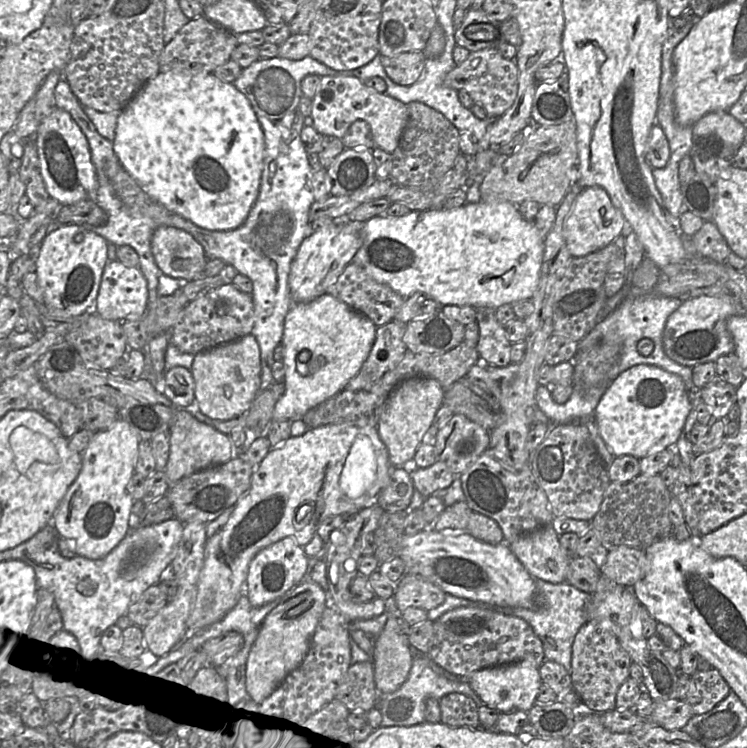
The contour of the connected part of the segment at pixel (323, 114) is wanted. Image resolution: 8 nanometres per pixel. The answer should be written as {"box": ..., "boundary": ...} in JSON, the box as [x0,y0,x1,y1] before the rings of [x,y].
{"box":[311,75,408,154],"boundary":[[[353,75],[321,77],[311,103],[313,127],[320,135],[342,139],[353,122],[363,120],[370,127],[375,147],[390,154],[397,148],[408,120],[406,104],[368,88]]]}

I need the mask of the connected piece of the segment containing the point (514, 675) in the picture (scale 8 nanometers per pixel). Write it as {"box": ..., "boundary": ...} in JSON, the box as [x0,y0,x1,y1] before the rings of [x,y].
{"box":[465,660,542,713],"boundary":[[[523,660],[512,664],[482,669],[465,678],[465,680],[467,680],[467,684],[480,701],[490,709],[494,709],[499,713],[511,711],[527,712],[535,704],[538,689],[542,685],[538,668],[529,661]]]}

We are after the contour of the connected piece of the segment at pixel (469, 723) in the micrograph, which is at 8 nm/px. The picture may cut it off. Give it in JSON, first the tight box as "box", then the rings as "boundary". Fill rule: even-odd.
{"box":[439,693,479,728],"boundary":[[[450,693],[439,699],[441,721],[453,728],[479,727],[478,709],[466,696]]]}

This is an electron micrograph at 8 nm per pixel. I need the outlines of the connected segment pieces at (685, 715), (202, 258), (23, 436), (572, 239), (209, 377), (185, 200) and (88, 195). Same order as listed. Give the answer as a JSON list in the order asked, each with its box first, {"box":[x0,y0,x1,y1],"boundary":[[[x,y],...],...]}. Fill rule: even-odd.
[{"box":[649,699,692,730],"boundary":[[[670,699],[655,702],[649,719],[665,730],[682,730],[692,717],[692,712],[685,700]]]},{"box":[151,226,208,280],"boundary":[[[172,226],[156,228],[151,250],[161,273],[174,279],[195,280],[208,261],[200,243],[189,233]]]},{"box":[9,426,58,472],"boundary":[[[18,426],[11,432],[9,443],[18,472],[23,472],[33,461],[53,462],[58,458],[43,434],[25,426]]]},{"box":[564,186,625,257],"boundary":[[[598,186],[585,187],[574,201],[564,225],[564,237],[569,253],[581,257],[600,250],[622,233],[625,218],[616,208],[605,189]]]},{"box":[189,334,261,421],"boundary":[[[252,334],[194,355],[189,370],[194,381],[195,408],[212,420],[227,421],[245,415],[261,384],[260,347]]]},{"box":[113,71,263,230],"boundary":[[[169,71],[152,78],[119,113],[113,150],[151,198],[207,230],[239,228],[259,194],[263,130],[246,96],[213,73]]]},{"box":[34,108,98,205],"boundary":[[[55,108],[40,123],[34,136],[40,173],[51,198],[61,205],[70,205],[85,199],[94,199],[98,188],[96,169],[91,160],[89,143],[71,115]]]}]

